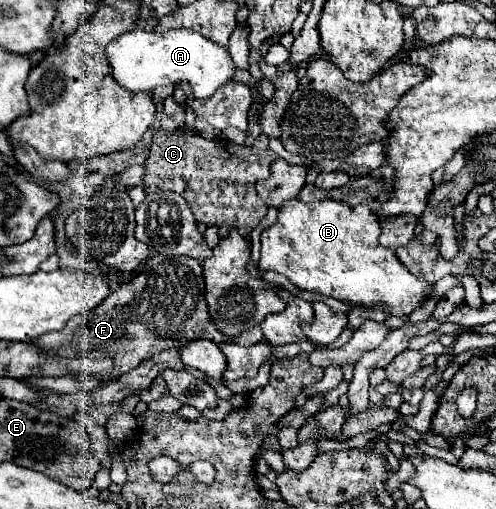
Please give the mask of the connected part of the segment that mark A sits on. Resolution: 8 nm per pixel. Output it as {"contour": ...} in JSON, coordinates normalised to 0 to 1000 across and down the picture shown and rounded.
{"contour":[[[262,59],[214,90],[230,157],[262,181],[306,181],[319,169],[379,161],[395,193],[423,193],[472,149],[472,122],[460,98],[391,59],[339,59],[331,67]]]}

